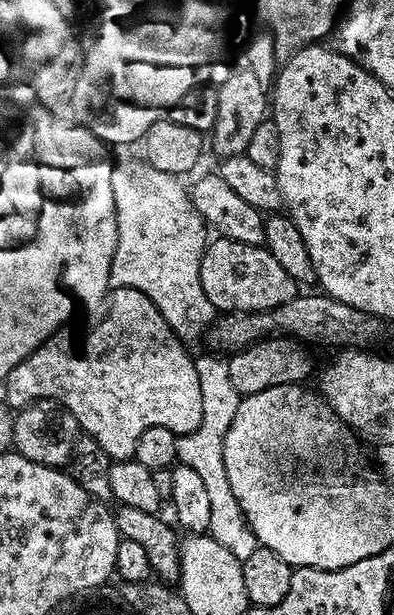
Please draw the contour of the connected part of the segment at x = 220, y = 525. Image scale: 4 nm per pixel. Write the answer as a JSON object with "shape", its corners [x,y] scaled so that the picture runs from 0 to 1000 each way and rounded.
{"shape":[[[497,584],[500,616],[510,620],[510,693],[454,711],[444,746],[452,753],[480,758],[520,784],[520,798],[530,803],[525,865],[543,878],[561,881],[561,888],[571,888],[581,901],[617,912],[662,886],[632,855],[612,829],[612,816],[602,816],[602,803],[591,803],[591,790],[581,790],[581,777],[571,771],[571,706],[581,706],[581,693],[591,693],[591,678],[602,673],[612,646],[581,616],[576,585],[556,584],[561,585]]]}

